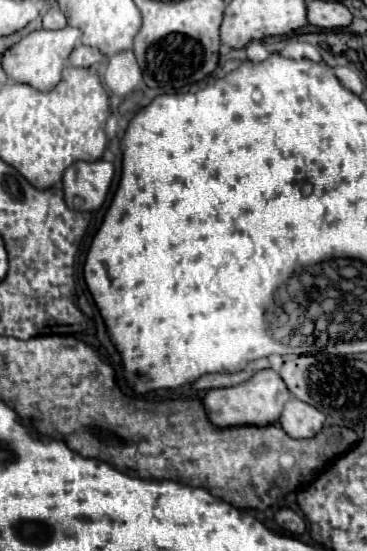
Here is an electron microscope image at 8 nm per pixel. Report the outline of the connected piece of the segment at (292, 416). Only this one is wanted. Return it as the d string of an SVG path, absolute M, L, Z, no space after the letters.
M291 398L279 418L281 428L291 436L291 438L313 438L325 422L323 412L317 408L311 408L309 404L303 404L303 400Z

